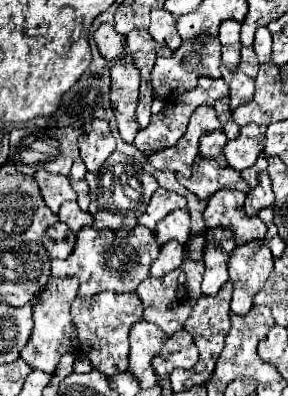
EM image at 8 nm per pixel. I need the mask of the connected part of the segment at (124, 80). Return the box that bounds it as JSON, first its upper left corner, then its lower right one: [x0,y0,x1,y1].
[111,62,139,142]

